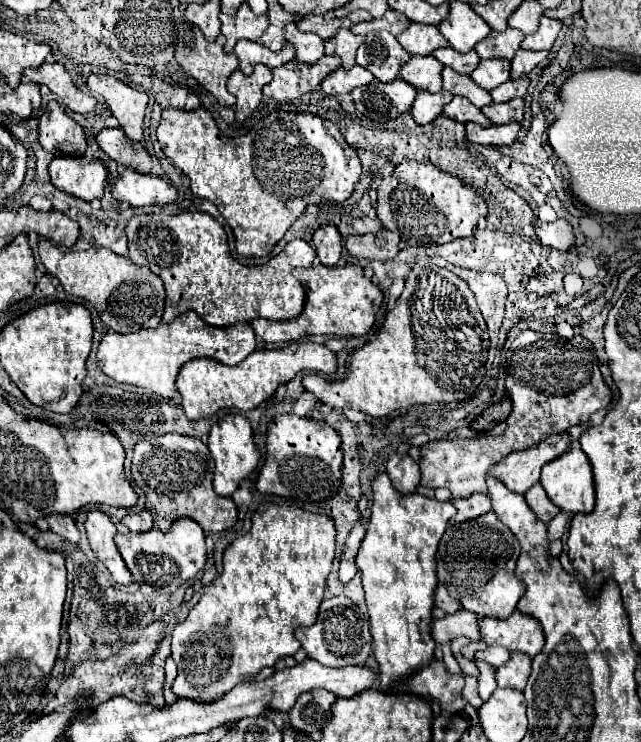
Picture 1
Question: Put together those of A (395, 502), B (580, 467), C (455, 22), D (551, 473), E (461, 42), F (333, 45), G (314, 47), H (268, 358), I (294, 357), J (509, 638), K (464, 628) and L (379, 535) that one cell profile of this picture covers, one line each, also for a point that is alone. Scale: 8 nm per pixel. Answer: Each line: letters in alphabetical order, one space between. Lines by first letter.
A L
B D
C E
F
G
H I
J
K

